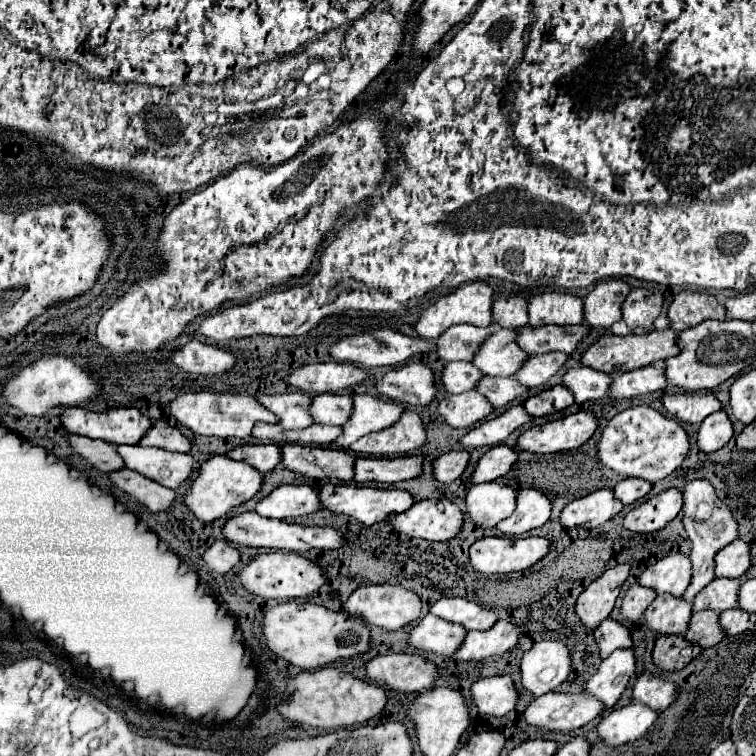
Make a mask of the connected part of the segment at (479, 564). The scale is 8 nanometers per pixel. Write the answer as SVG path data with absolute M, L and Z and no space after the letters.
M482 538L470 548L474 570L484 574L508 574L534 566L552 548L546 538Z

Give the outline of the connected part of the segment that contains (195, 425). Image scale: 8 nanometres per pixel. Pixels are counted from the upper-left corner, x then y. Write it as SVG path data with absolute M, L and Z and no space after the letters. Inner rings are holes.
M188 392L178 396L170 404L172 416L194 434L218 436L218 438L250 438L256 422L278 424L278 416L266 410L256 398L240 394L212 394L212 392Z

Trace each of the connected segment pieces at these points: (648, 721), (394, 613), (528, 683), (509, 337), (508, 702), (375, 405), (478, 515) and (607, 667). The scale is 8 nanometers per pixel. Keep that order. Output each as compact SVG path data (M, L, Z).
M632 702L624 708L612 710L598 724L600 738L610 746L634 742L646 734L646 730L656 722L658 714L658 710L652 710L642 702Z
M380 584L362 586L346 602L346 612L362 616L370 626L398 630L412 624L422 610L422 600L416 592L402 586Z
M544 640L534 644L520 664L522 684L534 696L558 688L572 672L572 654L564 642Z
M502 328L484 340L484 348L472 362L488 376L514 376L526 360L528 354L518 346L516 332Z
M490 676L472 684L472 696L480 714L506 716L518 702L518 690L512 676Z
M370 394L354 396L354 414L348 424L344 424L344 436L336 440L338 448L348 450L350 444L360 440L370 432L382 432L384 428L394 426L404 412L402 404L386 402Z
M498 482L474 484L466 496L468 514L476 524L492 528L514 512L516 494L518 492L514 488Z
M634 648L614 650L602 660L600 670L586 684L586 692L600 698L606 708L612 708L628 686L630 676L636 672Z

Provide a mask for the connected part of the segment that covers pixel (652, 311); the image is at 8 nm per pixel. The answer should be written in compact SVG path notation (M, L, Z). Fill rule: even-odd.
M640 288L632 290L622 304L622 320L630 328L630 332L652 330L652 322L662 312L664 298L656 288Z

